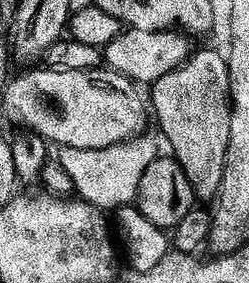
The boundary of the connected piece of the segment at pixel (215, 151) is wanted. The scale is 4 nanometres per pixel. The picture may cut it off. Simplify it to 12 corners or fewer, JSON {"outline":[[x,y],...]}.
{"outline":[[191,51],[148,104],[195,197],[213,201],[226,165],[225,55]]}

